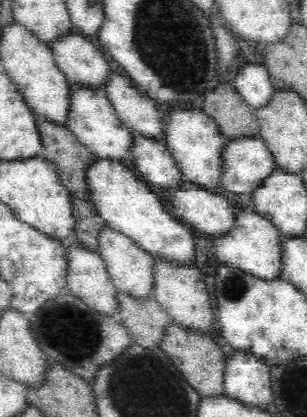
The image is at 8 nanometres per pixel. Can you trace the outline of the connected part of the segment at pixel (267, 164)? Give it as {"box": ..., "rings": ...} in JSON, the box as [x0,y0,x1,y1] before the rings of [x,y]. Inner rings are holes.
{"box":[220,137,275,192],"rings":[[[259,137],[230,138],[221,153],[220,190],[252,192],[275,166],[272,154]]]}

